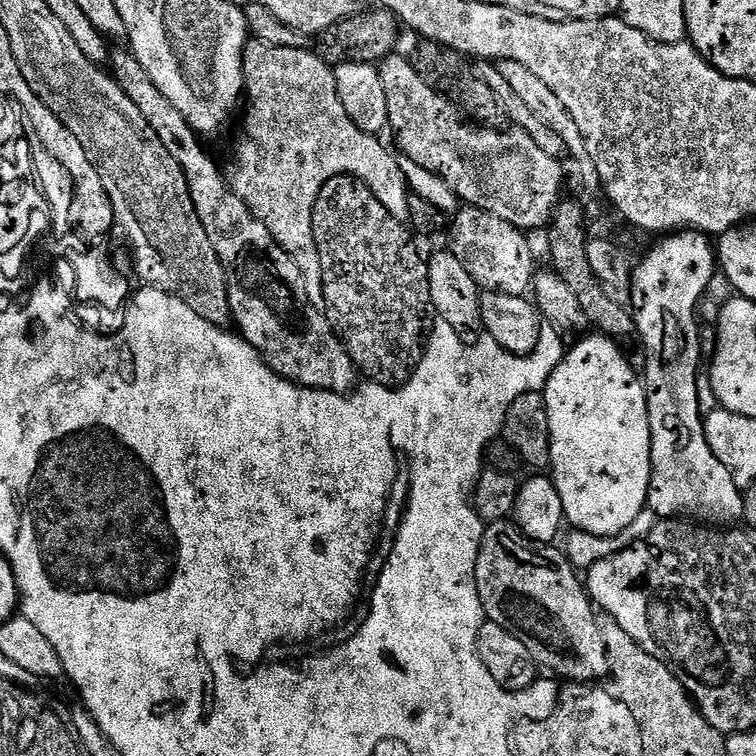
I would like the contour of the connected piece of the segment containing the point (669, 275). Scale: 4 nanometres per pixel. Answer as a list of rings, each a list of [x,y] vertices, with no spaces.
[[[677,230],[671,234],[665,235],[648,253],[644,256],[641,264],[637,263],[632,269],[632,306],[631,314],[636,319],[636,325],[640,331],[640,344],[644,348],[644,372],[642,368],[642,379],[644,387],[648,394],[648,421],[652,431],[652,473],[650,474],[650,486],[648,487],[648,507],[654,510],[658,518],[679,518],[684,522],[699,522],[704,526],[732,526],[744,519],[744,498],[742,489],[732,481],[730,470],[718,462],[714,450],[710,450],[710,442],[706,442],[704,433],[704,416],[701,415],[698,406],[698,386],[696,378],[702,372],[702,359],[699,352],[699,328],[698,323],[698,305],[705,299],[706,293],[711,289],[712,277],[718,272],[718,252],[707,235],[695,230]]]

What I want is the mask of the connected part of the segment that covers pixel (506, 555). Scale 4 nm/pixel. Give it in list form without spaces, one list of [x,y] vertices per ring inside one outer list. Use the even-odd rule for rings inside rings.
[[[511,519],[493,520],[485,527],[476,563],[476,585],[485,617],[498,622],[502,630],[510,630],[530,650],[537,665],[541,669],[549,668],[553,677],[564,682],[592,684],[609,675],[608,651],[600,633],[601,621],[596,621],[597,609],[581,577],[579,580],[576,576],[579,576],[577,569],[559,547],[526,538]]]

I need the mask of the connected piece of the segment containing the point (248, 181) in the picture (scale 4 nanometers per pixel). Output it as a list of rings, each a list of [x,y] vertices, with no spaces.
[[[249,39],[248,44],[244,48],[244,86],[246,89],[246,104],[252,109],[244,116],[244,137],[240,140],[240,145],[236,148],[236,161],[232,164],[232,173],[227,173],[226,179],[229,188],[234,194],[238,194],[238,198],[242,198],[242,202],[246,202],[246,206],[256,216],[257,220],[262,221],[266,226],[266,230],[270,230],[272,237],[285,248],[287,252],[294,258],[294,262],[298,262],[298,270],[302,270],[302,274],[306,278],[306,290],[309,294],[316,294],[323,289],[322,282],[322,266],[320,265],[320,255],[316,249],[314,242],[314,230],[312,229],[312,211],[316,205],[318,194],[322,190],[322,186],[326,186],[326,182],[330,182],[330,178],[335,176],[355,176],[357,180],[363,180],[368,188],[376,193],[378,202],[382,202],[382,206],[386,206],[386,210],[390,210],[390,214],[394,218],[407,221],[408,219],[408,197],[411,193],[426,199],[438,209],[442,210],[446,216],[455,215],[459,211],[460,201],[453,191],[446,186],[445,182],[435,172],[428,171],[418,163],[401,157],[398,161],[384,149],[384,144],[380,141],[379,135],[371,136],[362,130],[358,130],[358,126],[354,126],[354,122],[350,122],[350,114],[346,114],[346,109],[342,107],[342,98],[338,98],[338,86],[336,85],[336,74],[333,65],[328,64],[315,51],[308,48],[287,48],[286,46],[270,46],[264,44],[260,40]]]

